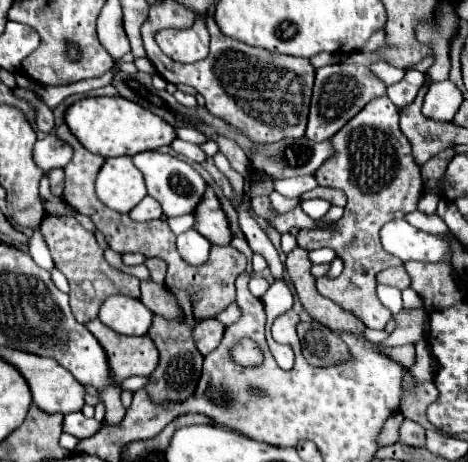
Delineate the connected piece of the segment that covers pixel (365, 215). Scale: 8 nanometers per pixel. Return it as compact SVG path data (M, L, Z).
M379 97L367 103L351 121L343 125L341 131L331 137L331 141L335 143L339 155L329 159L329 163L323 163L323 167L315 173L315 179L321 187L345 191L345 213L333 229L299 231L297 245L307 247L309 251L319 247L335 249L337 257L345 261L345 269L335 279L319 277L319 293L343 309L359 315L369 329L385 329L391 319L391 311L387 311L375 295L375 275L388 267L401 265L401 261L383 251L379 245L379 229L383 223L405 217L417 209L417 203L423 197L421 167L413 161L411 145L399 129L399 109L389 101L389 97Z

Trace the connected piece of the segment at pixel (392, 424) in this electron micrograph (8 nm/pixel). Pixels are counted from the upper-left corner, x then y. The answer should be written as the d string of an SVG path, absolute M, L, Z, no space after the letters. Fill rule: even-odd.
M395 413L391 415L391 419L387 419L387 427L383 427L383 435L379 435L379 445L389 445L399 441L399 427L403 423L403 415Z

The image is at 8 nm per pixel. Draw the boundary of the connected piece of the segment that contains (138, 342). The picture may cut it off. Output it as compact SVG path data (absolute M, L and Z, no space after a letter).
M99 319L87 323L87 329L95 335L95 339L99 339L99 343L103 343L103 347L107 351L107 359L111 359L111 369L115 371L115 379L127 379L133 375L151 375L157 369L159 351L149 335L135 335L135 337L119 335L115 331L111 331L109 327L105 327Z

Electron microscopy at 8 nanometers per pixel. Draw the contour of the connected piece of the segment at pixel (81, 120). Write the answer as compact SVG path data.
M123 97L79 99L71 107L67 107L65 123L87 151L103 155L105 159L119 155L135 155L147 149L159 149L163 145L169 145L171 139L175 139L175 131L169 123L163 123L163 119L151 115L151 111L143 111L143 107Z

